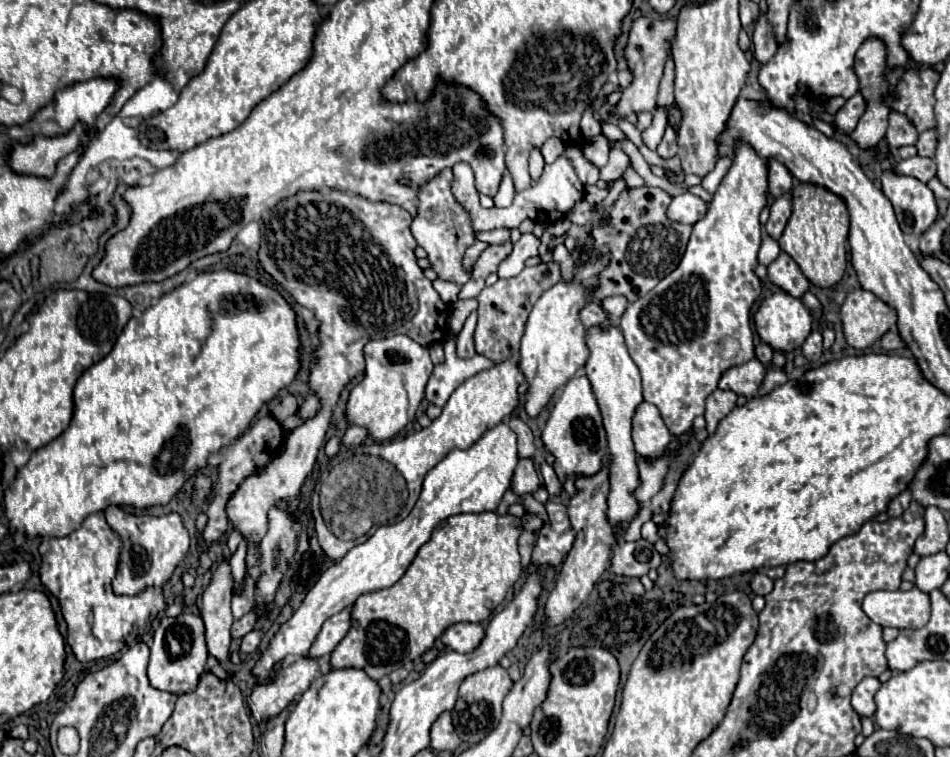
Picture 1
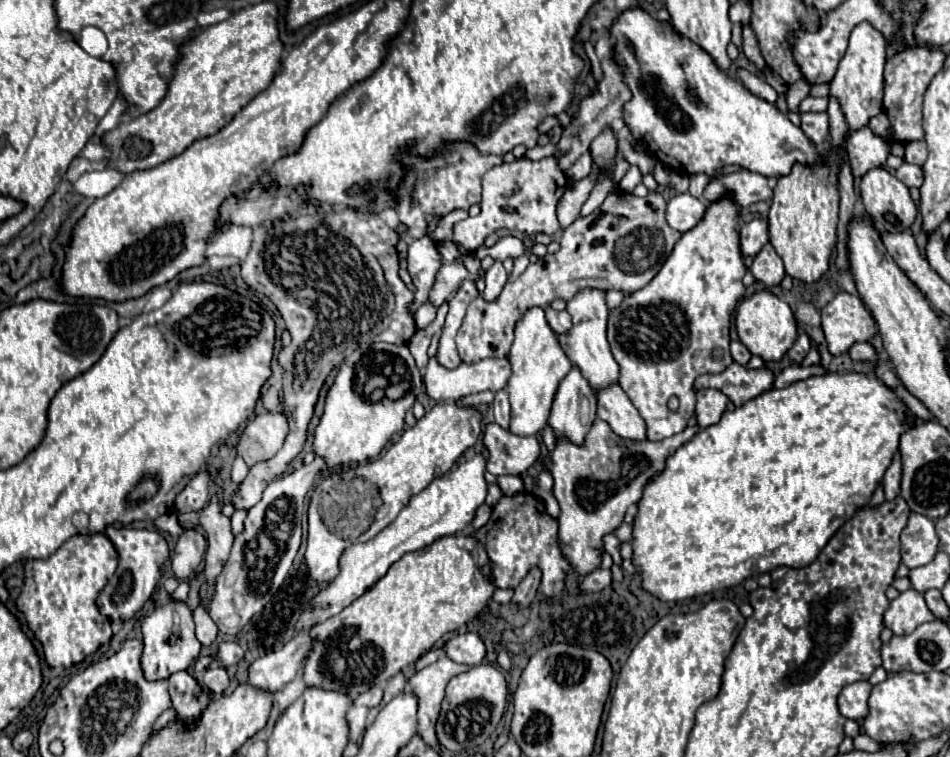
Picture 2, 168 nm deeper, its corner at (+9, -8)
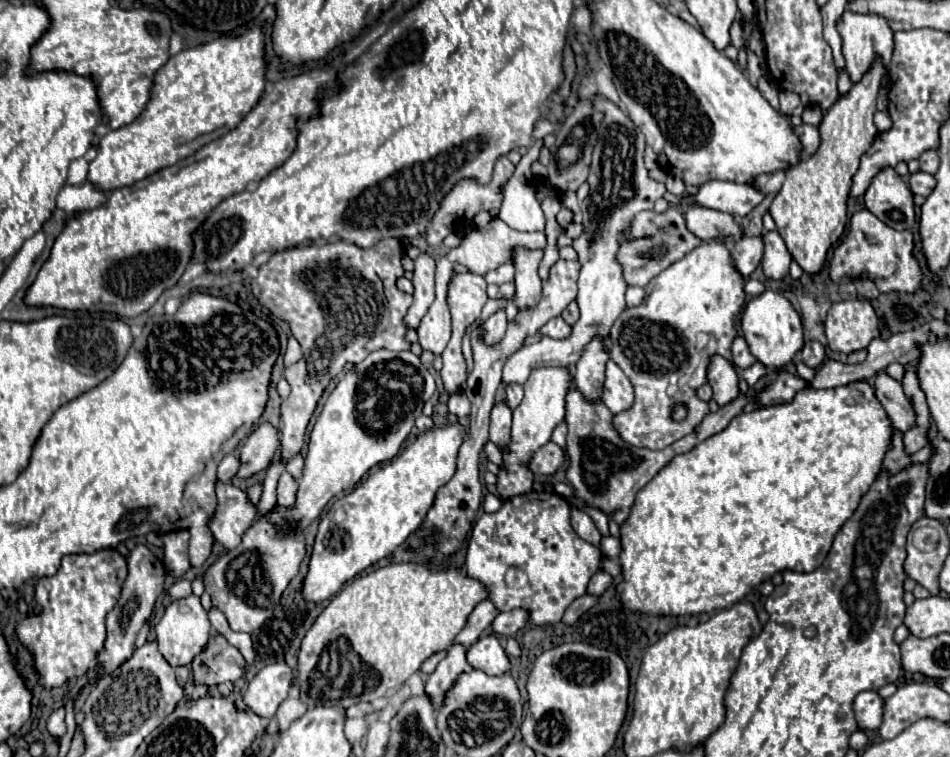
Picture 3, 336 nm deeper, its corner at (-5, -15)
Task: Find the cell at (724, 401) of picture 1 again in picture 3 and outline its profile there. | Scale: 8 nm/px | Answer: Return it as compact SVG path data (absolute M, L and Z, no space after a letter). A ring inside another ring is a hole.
M712 355L710 363L708 363L708 383L714 391L714 401L722 407L724 403L730 403L732 399L736 399L736 395L740 393L738 389L738 373L736 367L724 359L722 355Z

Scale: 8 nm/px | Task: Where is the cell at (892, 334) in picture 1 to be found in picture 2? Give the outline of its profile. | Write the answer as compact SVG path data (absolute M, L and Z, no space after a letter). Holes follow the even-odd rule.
M870 342L854 344L854 348L850 348L848 354L852 360L872 360L872 362L878 360L878 350Z

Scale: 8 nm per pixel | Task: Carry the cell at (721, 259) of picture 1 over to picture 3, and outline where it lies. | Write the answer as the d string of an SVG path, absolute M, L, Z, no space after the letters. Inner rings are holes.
M710 241L656 275L646 285L644 301L620 313L610 329L610 355L628 375L636 393L634 405L612 417L612 425L624 443L664 449L702 423L710 407L696 397L696 389L706 383L708 357L716 349L726 349L726 359L732 361L728 343L738 335L736 315L742 311L742 305L744 279L732 267L728 247L722 241ZM676 401L688 407L684 421L672 421L670 417L670 407Z

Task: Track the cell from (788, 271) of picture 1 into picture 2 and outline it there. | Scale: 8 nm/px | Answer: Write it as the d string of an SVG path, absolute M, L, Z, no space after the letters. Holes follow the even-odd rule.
M766 244L766 246L762 248L762 252L756 254L750 272L754 274L754 278L756 278L758 282L762 282L762 284L768 286L768 288L778 286L778 284L784 280L784 276L786 276L784 264L782 264L780 256L776 254L776 250L772 248L772 244Z

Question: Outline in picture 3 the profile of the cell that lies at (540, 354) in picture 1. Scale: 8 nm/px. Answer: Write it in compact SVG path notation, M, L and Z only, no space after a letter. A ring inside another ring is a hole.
M542 367L542 369L532 371L528 381L524 383L524 399L514 409L514 415L512 415L510 443L500 447L502 465L500 465L500 473L496 475L496 487L504 499L528 493L532 489L532 483L536 477L528 469L530 459L536 453L536 449L540 449L542 445L546 445L550 441L554 427L560 421L564 421L564 413L566 413L564 397L566 397L566 391L570 387L570 381L572 381L572 373L568 369L564 369L564 367Z

